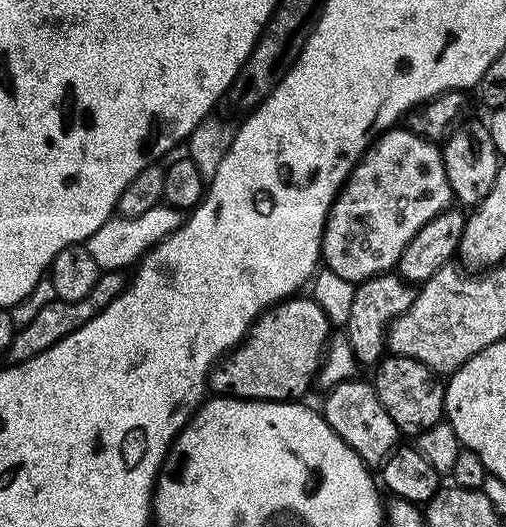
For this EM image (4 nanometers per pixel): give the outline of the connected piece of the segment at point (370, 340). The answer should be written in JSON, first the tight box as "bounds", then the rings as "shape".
{"bounds":[343,270,417,365],"shape":[[[393,270],[380,272],[377,276],[367,278],[356,285],[351,318],[348,324],[344,325],[343,332],[358,365],[376,365],[377,361],[386,355],[390,322],[399,318],[399,314],[403,314],[403,310],[407,310],[407,306],[411,306],[416,297],[417,288]]]}

